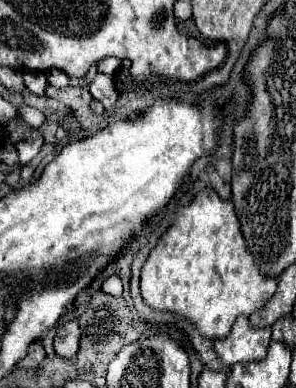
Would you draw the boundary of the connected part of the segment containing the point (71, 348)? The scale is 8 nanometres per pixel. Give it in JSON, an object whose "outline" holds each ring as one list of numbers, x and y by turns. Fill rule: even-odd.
{"outline":[[76,318,58,324,58,332,54,336,56,354,62,358,72,358,78,352,78,340,80,340,80,328]]}

